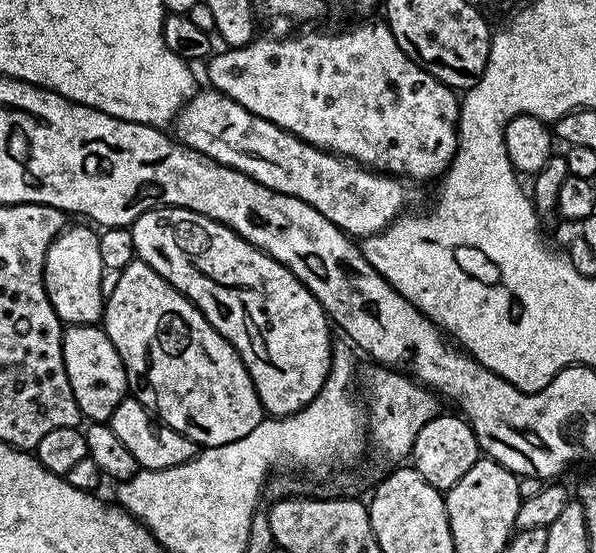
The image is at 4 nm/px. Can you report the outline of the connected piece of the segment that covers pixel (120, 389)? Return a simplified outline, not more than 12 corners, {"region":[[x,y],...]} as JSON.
{"region":[[104,327],[64,329],[82,417],[108,422],[129,379]]}

